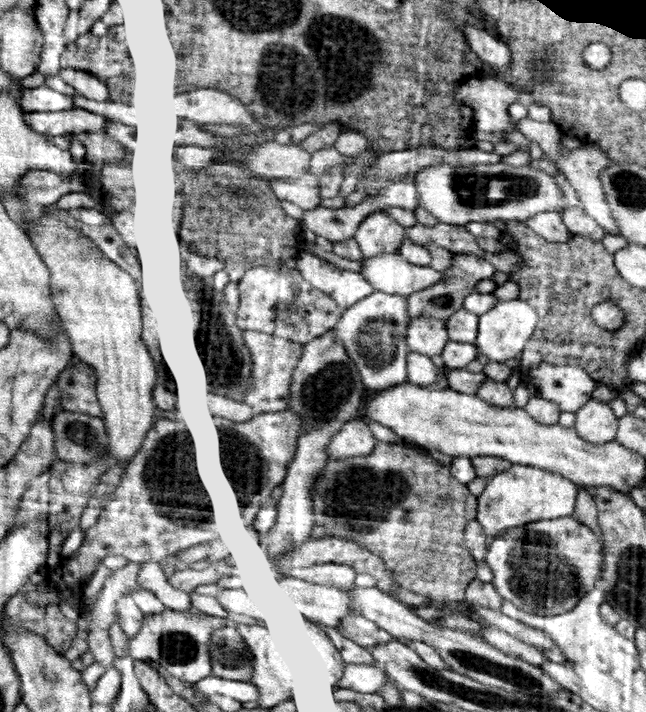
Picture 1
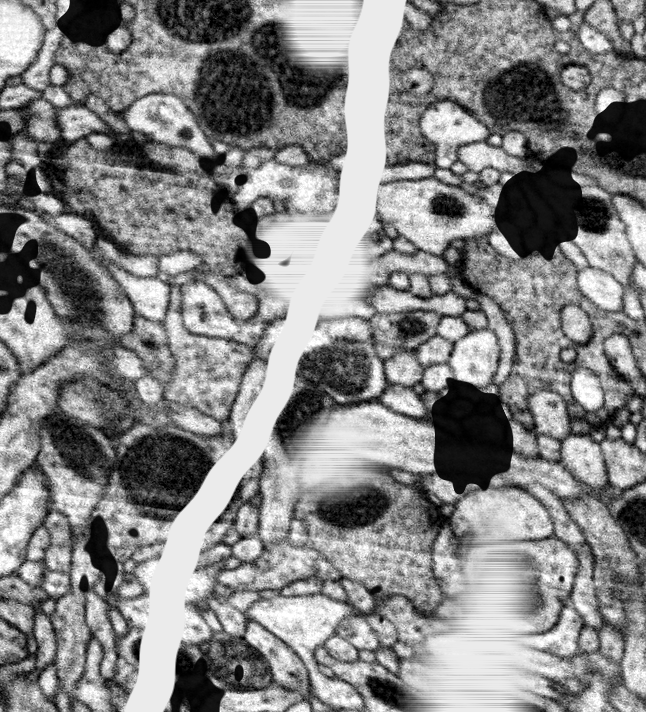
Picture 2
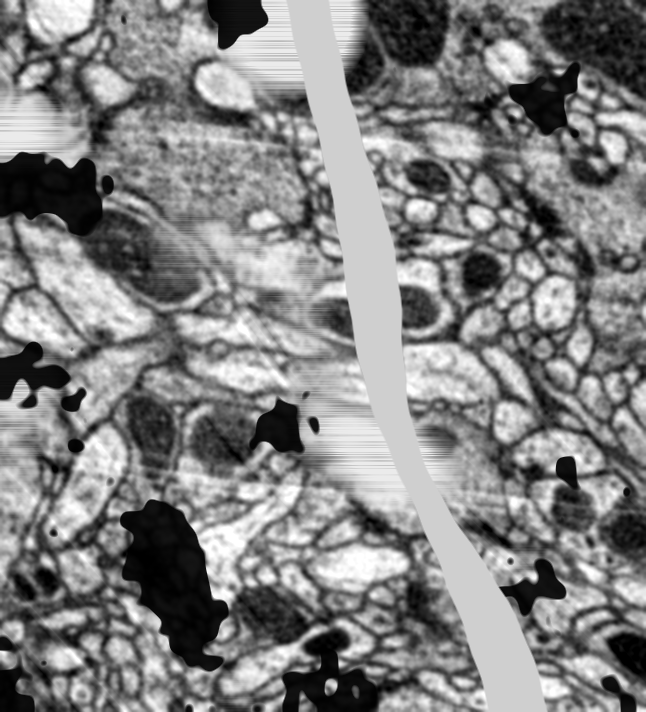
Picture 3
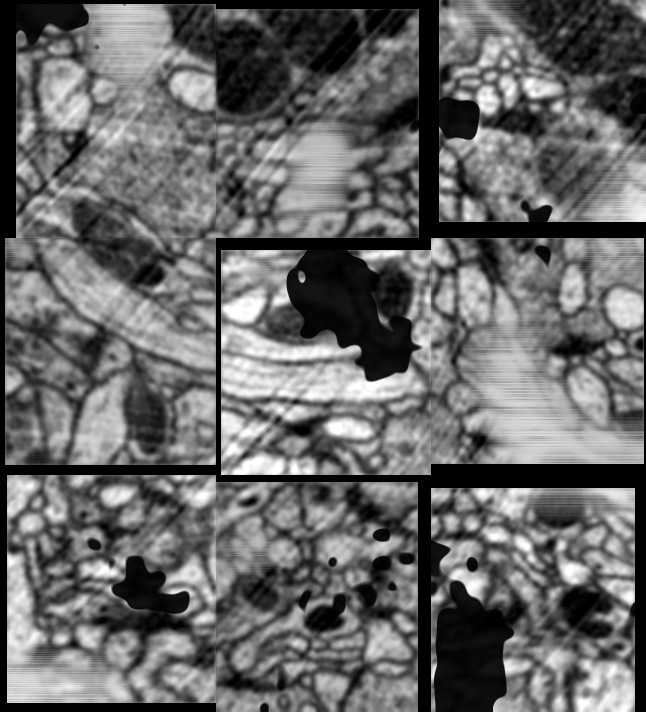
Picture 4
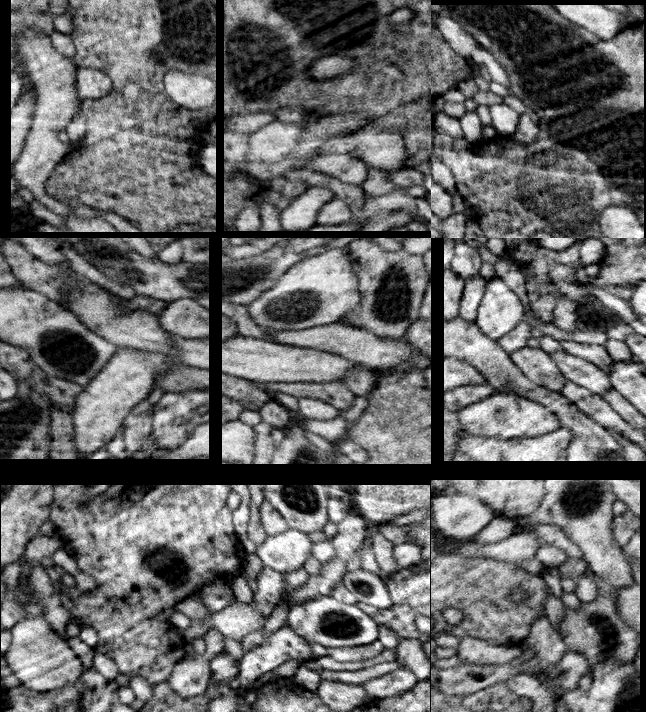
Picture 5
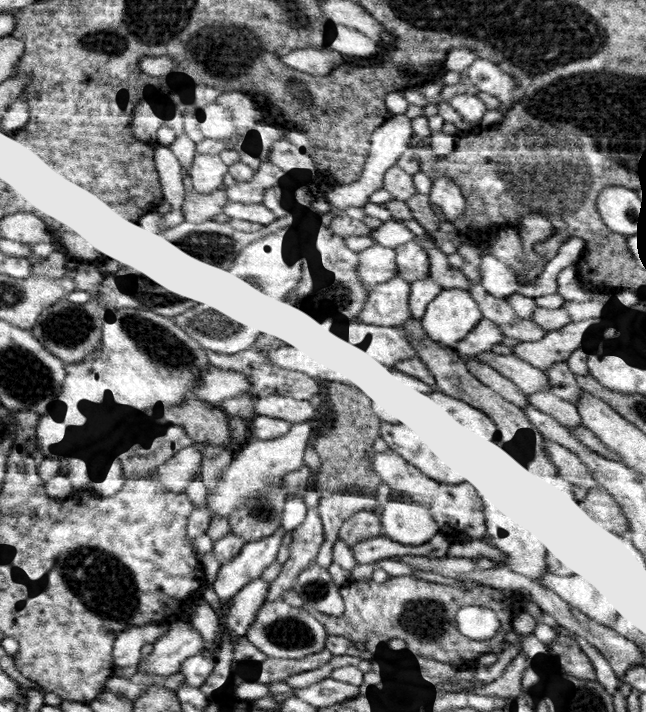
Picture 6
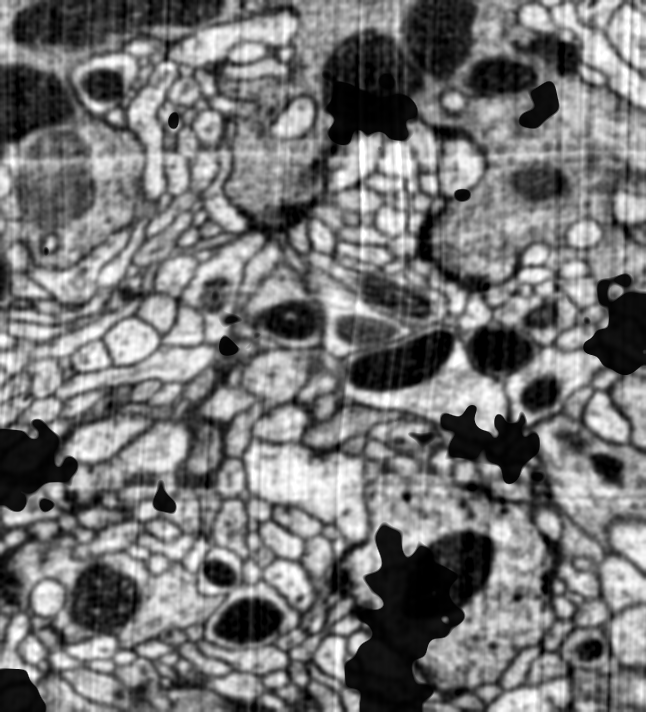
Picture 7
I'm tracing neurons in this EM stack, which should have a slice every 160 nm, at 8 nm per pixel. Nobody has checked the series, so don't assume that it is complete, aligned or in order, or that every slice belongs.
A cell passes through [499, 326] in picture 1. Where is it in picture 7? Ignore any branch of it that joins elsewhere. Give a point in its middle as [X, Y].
[129, 342]

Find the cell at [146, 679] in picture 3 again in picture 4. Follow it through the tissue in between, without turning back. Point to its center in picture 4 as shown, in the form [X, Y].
[168, 646]

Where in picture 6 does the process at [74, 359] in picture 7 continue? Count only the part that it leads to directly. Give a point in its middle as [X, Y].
[488, 334]

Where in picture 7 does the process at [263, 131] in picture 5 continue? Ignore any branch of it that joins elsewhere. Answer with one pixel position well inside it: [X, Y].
[398, 160]

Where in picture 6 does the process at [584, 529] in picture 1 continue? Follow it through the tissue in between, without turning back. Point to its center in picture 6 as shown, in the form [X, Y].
[458, 509]

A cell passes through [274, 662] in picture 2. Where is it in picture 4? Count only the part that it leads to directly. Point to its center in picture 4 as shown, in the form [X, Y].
[284, 553]

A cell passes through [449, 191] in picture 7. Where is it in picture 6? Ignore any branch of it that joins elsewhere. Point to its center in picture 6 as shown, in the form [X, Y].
[147, 117]

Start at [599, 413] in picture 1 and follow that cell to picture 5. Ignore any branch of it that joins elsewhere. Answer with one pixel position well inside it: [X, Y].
[629, 380]

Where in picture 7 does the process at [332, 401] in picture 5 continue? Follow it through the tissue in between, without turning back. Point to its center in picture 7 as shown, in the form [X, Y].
[222, 404]

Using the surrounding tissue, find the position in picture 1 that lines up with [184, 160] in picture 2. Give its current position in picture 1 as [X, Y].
[241, 153]

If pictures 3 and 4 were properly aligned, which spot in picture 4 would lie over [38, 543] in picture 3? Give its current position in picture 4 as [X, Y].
[21, 528]

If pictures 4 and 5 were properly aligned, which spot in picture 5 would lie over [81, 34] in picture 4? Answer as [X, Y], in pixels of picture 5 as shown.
[83, 26]

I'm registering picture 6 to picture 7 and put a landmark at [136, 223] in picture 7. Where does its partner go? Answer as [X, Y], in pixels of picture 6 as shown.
[460, 210]

